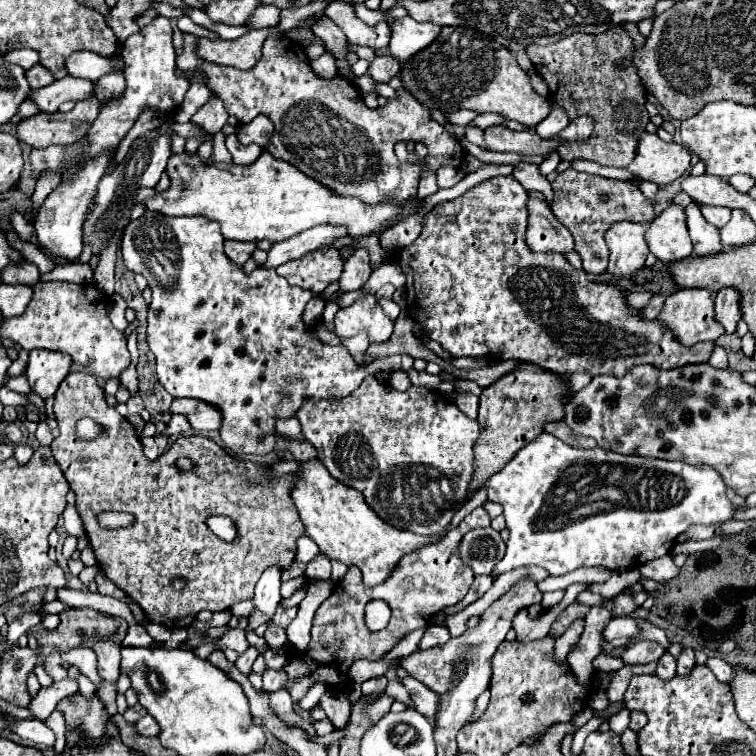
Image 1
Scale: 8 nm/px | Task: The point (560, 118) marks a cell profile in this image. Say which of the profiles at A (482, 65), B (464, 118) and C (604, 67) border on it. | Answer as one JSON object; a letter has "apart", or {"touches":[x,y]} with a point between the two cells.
{"A":{"touches":[545,117]},"B":"apart","C":{"touches":[563,109]}}

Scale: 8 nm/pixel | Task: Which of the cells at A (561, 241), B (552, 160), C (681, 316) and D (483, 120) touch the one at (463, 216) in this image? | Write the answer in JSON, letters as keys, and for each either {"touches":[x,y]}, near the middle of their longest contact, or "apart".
{"A":{"touches":[526,231]},"B":"apart","C":{"touches":[676,339]},"D":"apart"}

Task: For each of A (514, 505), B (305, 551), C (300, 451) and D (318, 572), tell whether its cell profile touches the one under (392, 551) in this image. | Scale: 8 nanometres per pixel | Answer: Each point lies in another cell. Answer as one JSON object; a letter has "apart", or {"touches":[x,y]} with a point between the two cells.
{"A":{"touches":[487,494]},"B":{"touches":[314,541]},"C":{"touches":[309,460]},"D":{"touches":[326,556]}}

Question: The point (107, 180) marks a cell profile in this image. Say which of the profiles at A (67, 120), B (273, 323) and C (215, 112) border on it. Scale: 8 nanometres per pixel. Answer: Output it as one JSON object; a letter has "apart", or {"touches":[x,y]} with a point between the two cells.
{"A":"apart","B":{"touches":[122,237]},"C":{"touches":[197,127]}}

